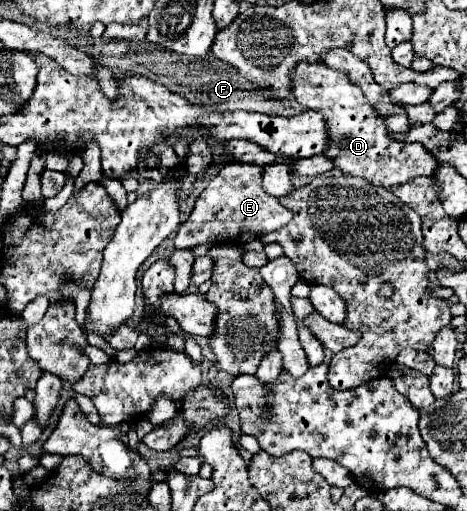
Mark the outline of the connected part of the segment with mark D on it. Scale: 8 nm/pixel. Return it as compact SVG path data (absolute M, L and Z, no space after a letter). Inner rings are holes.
M298 62L290 74L292 92L296 100L306 110L316 110L324 114L328 124L328 134L332 138L328 150L328 158L334 160L334 166L350 176L362 176L376 186L390 188L394 184L410 182L418 176L436 174L436 158L424 150L420 144L402 144L388 138L386 124L378 118L368 104L362 90L348 78L344 70L332 70L324 62Z

